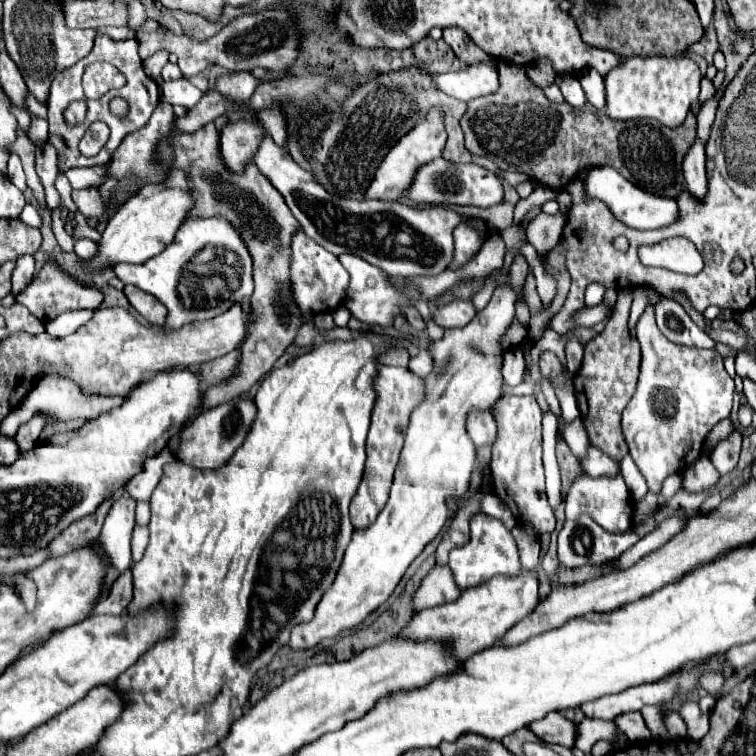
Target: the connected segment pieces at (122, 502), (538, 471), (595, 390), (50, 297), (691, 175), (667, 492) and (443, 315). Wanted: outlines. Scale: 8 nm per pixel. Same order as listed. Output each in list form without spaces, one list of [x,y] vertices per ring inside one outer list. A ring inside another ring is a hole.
[[[124,489],[122,497],[114,501],[110,513],[106,515],[100,543],[104,551],[110,555],[112,565],[122,573],[130,567],[132,555],[130,555],[130,539],[134,529],[134,507],[136,499],[130,497],[130,493]]]
[[[502,395],[496,403],[498,439],[492,447],[492,483],[494,493],[514,513],[520,525],[530,523],[538,535],[554,531],[554,513],[544,493],[544,467],[542,467],[542,409],[534,395],[514,397]]]
[[[632,289],[618,291],[618,301],[612,309],[608,325],[600,335],[586,343],[584,361],[574,379],[580,417],[586,425],[590,443],[616,461],[628,453],[628,445],[620,427],[620,415],[632,399],[640,375],[640,343],[628,333],[626,327],[626,313],[630,313],[630,303]],[[578,389],[582,389],[582,393],[578,393]]]
[[[46,263],[42,267],[42,271],[38,273],[38,277],[20,293],[16,295],[16,301],[24,307],[30,309],[32,315],[36,315],[38,319],[54,319],[56,315],[60,315],[60,311],[68,311],[68,309],[86,309],[88,305],[96,305],[96,297],[88,295],[88,287],[80,285],[76,281],[72,281],[68,275],[64,275],[54,263]]]
[[[696,137],[692,147],[688,149],[684,161],[682,161],[682,173],[684,173],[684,183],[688,187],[688,191],[696,197],[702,197],[706,191],[706,169],[704,169],[704,145],[702,141]]]
[[[672,473],[670,477],[666,477],[664,481],[664,487],[662,487],[662,493],[660,493],[660,503],[668,503],[670,497],[682,489],[682,483],[684,483],[684,475],[682,473]]]
[[[452,301],[446,307],[440,307],[436,313],[432,313],[434,321],[442,327],[464,327],[470,323],[472,315],[476,315],[476,309],[470,301]]]

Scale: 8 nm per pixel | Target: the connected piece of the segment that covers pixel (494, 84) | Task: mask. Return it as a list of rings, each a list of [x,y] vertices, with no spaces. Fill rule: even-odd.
[[[472,65],[466,71],[442,73],[436,75],[436,85],[446,95],[452,95],[462,101],[472,101],[484,95],[492,95],[498,91],[498,71],[492,65]]]

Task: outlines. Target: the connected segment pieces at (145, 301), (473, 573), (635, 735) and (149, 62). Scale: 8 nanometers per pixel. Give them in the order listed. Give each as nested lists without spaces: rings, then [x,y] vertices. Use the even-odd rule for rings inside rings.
[[[126,285],[124,293],[130,301],[130,305],[152,325],[162,325],[164,323],[164,305],[156,301],[152,295],[148,295],[142,289],[136,289],[134,285]]]
[[[476,513],[470,517],[470,541],[458,549],[450,551],[450,565],[452,573],[456,575],[456,583],[462,589],[476,587],[480,583],[490,581],[496,575],[510,575],[516,577],[520,573],[520,555],[512,533],[502,525],[502,521],[486,515]]]
[[[628,711],[628,713],[622,713],[616,717],[616,725],[618,729],[632,741],[644,741],[644,739],[650,739],[650,731],[648,727],[644,725],[644,719],[638,711]]]
[[[156,51],[152,57],[148,57],[144,61],[144,73],[152,79],[158,79],[162,67],[166,65],[166,61],[168,61],[168,53],[166,51]]]

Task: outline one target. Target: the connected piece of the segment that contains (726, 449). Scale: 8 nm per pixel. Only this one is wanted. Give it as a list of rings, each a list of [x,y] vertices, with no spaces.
[[[734,419],[734,429],[730,433],[732,435],[728,435],[726,439],[722,439],[716,445],[716,449],[712,451],[712,455],[710,455],[710,461],[720,471],[720,475],[730,473],[736,467],[736,463],[739,460],[740,445],[742,445],[742,431],[740,431],[736,419]]]

